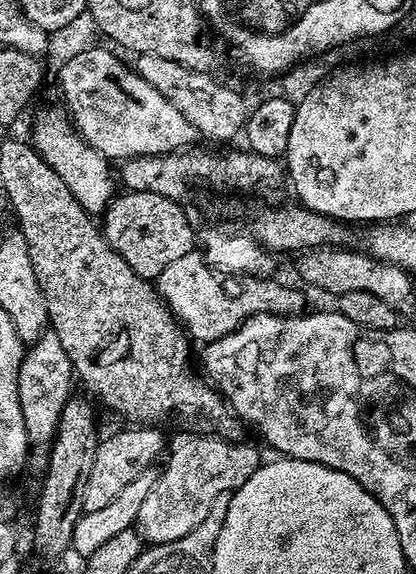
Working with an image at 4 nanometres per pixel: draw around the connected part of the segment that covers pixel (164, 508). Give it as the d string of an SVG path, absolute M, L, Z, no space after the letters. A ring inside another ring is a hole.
M212 433L200 434L204 435L192 435L189 439L182 440L173 449L172 456L170 451L164 472L161 470L157 474L154 489L146 493L146 501L142 501L134 524L135 531L140 534L145 544L169 543L178 541L178 537L186 537L186 533L190 533L190 529L195 529L204 520L206 513L210 513L214 501L221 493L231 496L232 492L246 485L246 481L250 481L252 474L260 467L262 456L258 448L251 447L248 443L231 443L228 437L217 437Z

